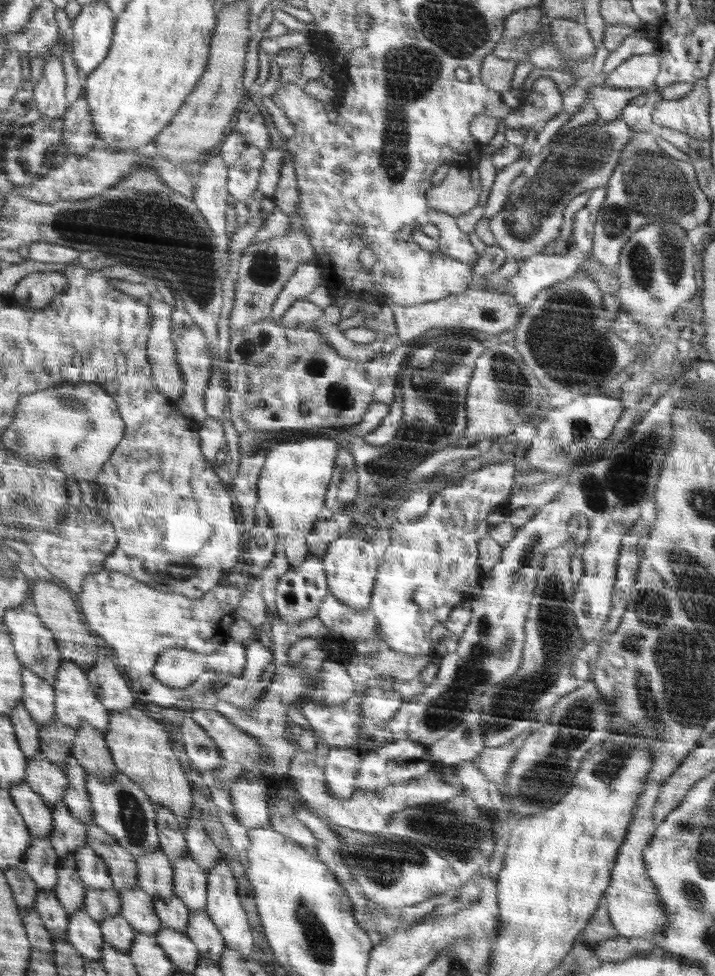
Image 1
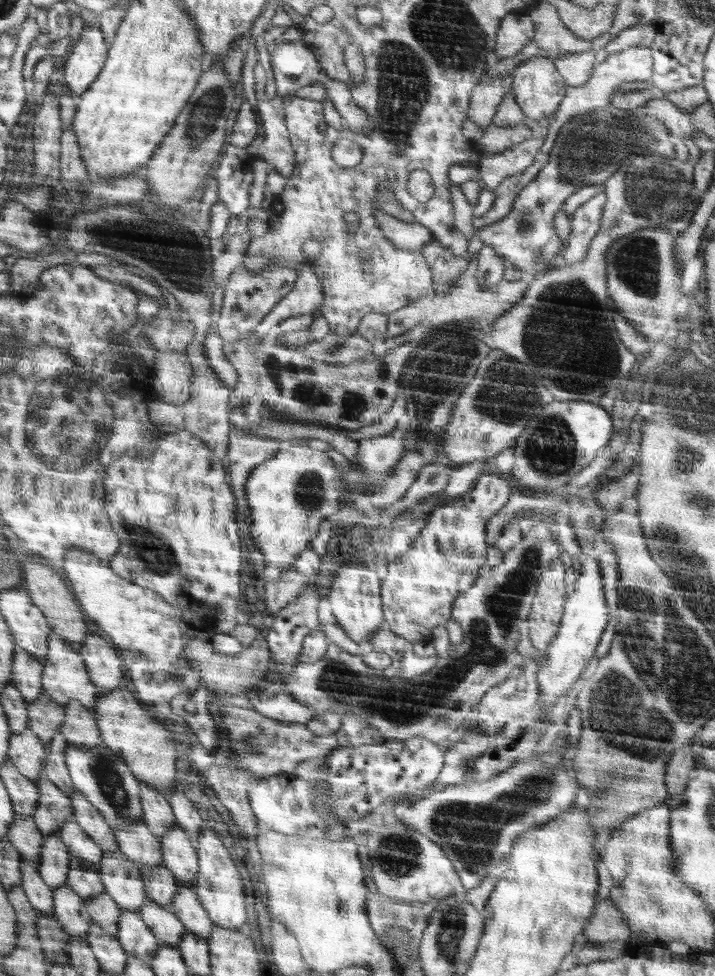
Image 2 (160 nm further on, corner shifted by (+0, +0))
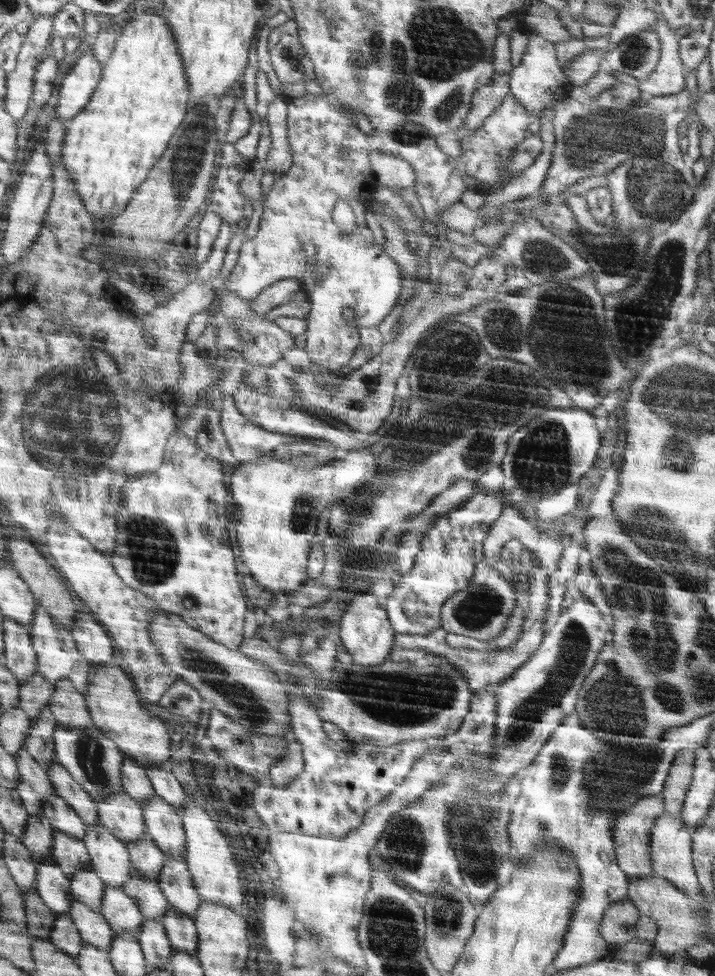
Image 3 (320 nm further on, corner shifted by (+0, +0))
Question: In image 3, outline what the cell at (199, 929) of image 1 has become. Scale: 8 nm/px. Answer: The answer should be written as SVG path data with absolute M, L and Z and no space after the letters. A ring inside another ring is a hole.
M168 857L161 866L159 882L161 893L170 906L193 919L202 900L194 887L187 862L182 857Z

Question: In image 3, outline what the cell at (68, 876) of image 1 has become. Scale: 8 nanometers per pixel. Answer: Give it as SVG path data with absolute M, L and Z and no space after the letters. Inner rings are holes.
M40 811L37 815L31 815L23 836L23 843L34 853L39 864L44 859L52 857L53 826L48 820L48 815Z

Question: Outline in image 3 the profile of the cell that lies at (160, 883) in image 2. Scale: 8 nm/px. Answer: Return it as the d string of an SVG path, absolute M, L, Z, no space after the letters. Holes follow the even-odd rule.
M146 832L135 841L126 844L132 867L138 871L148 884L160 887L159 872L167 856L156 846L156 843Z

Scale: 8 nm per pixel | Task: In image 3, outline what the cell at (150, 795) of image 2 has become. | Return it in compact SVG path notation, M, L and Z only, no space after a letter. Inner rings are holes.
M128 757L123 758L122 785L123 790L140 806L144 801L156 795L152 783L145 773L145 768Z

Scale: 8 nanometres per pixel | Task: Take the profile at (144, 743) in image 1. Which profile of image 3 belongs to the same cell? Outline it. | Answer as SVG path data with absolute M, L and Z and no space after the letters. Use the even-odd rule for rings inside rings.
M117 660L92 665L90 684L83 693L93 724L115 741L124 757L135 760L144 768L148 765L164 765L170 756L170 738L164 728L164 722L142 708L134 692L132 680L120 670Z

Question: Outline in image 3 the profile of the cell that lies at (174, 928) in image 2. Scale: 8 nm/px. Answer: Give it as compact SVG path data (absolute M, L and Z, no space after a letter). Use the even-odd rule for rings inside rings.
M135 869L132 870L123 890L126 892L126 896L131 896L131 899L135 900L143 917L148 920L160 921L168 912L170 904L161 893L161 888L148 884L148 881Z

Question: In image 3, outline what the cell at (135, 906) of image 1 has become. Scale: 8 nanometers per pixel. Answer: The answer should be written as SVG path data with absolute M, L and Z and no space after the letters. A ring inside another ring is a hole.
M101 823L87 826L82 841L98 878L105 886L122 890L134 870L124 842Z

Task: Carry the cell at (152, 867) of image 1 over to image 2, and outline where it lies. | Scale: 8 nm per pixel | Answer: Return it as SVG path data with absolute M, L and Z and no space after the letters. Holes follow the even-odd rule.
M143 819L134 821L128 828L114 831L113 835L119 850L138 868L162 865L160 841L151 833Z

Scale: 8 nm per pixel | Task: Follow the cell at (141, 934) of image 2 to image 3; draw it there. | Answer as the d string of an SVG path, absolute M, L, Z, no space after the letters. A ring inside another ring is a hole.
M106 886L104 890L99 914L110 924L114 932L130 933L135 937L145 919L135 900L126 896L123 889L116 890L112 886Z

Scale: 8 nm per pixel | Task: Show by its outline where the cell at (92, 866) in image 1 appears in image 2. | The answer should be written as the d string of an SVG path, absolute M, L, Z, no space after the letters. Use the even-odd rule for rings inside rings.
M69 818L59 830L59 837L67 846L70 855L91 864L99 872L103 850L93 841L73 818Z

